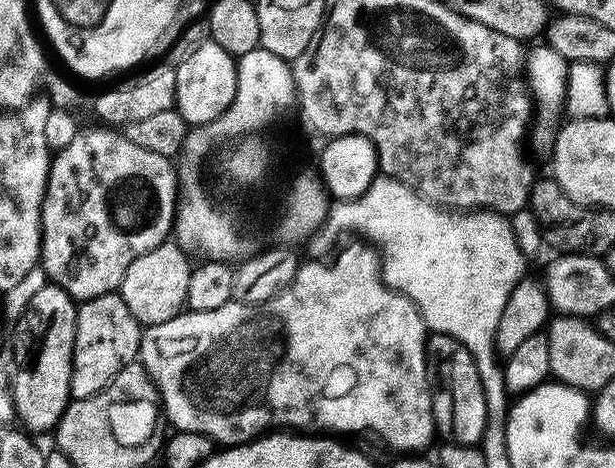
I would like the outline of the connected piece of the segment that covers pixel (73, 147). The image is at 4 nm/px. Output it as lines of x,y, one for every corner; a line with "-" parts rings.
104,127
98,128
102,129
88,133
78,131
75,138
72,139
72,143
69,143
66,148
53,156
50,162
50,174
46,180
44,203
42,204
42,255
40,266
53,284
58,285
64,291
68,291
68,295
78,303
93,297
99,297
105,293
121,290
124,271
128,271
128,267
132,267
132,263
136,259
140,259
140,255
148,255
148,251
160,247
171,236
174,227
174,211
178,207
178,175
175,162
171,158
156,155
156,151
148,151
146,147
140,147
136,143
127,140
124,135
118,134
117,136
114,134
117,132
113,130

